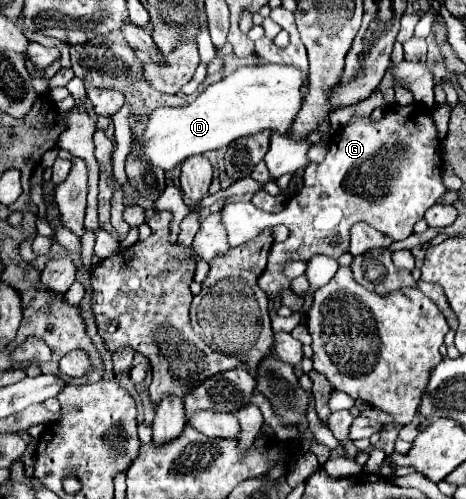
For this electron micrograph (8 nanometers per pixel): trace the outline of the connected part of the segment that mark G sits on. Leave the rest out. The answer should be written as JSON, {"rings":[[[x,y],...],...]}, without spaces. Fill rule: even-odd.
{"rings":[[[394,104],[388,108],[388,112],[380,120],[372,120],[372,116],[352,116],[350,122],[336,132],[330,142],[328,142],[328,154],[324,162],[316,166],[308,166],[304,170],[304,188],[298,192],[294,198],[298,206],[284,208],[278,214],[264,214],[260,208],[250,204],[248,200],[226,200],[224,202],[224,212],[222,212],[222,222],[228,232],[228,244],[238,246],[246,242],[248,238],[260,234],[260,230],[276,224],[286,224],[290,228],[290,238],[274,244],[272,252],[268,256],[268,268],[260,276],[258,284],[264,292],[278,296],[282,294],[282,288],[290,288],[290,280],[282,274],[282,264],[288,260],[310,260],[314,254],[328,254],[338,258],[348,250],[348,236],[350,228],[354,222],[368,222],[372,228],[380,230],[384,236],[390,236],[392,240],[404,240],[408,238],[414,230],[414,224],[424,216],[424,212],[434,206],[446,192],[448,188],[444,186],[442,180],[442,148],[436,132],[436,124],[432,120],[432,114],[420,106],[420,104],[410,104],[410,106],[398,106]]]}

